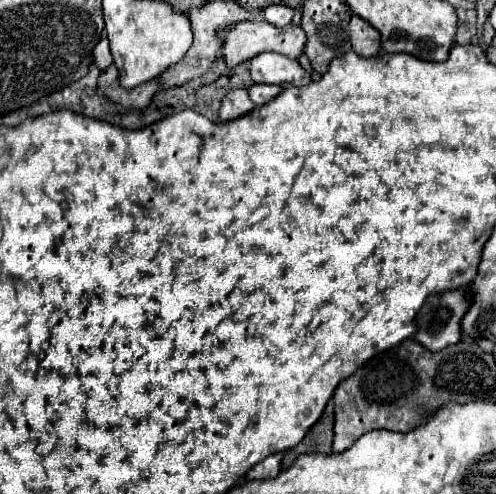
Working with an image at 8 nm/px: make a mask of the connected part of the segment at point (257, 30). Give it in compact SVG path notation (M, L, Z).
M244 20L240 24L228 24L228 28L220 28L218 36L222 38L222 54L228 68L234 68L246 60L252 60L260 52L278 52L286 58L298 58L302 54L306 34L300 26L288 26L288 28L274 28L266 20Z

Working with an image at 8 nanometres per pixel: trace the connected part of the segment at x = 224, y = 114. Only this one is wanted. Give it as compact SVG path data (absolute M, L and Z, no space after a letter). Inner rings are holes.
M230 90L224 100L222 100L222 108L220 108L220 120L228 122L228 120L236 120L244 114L248 114L254 108L252 100L248 98L246 90Z

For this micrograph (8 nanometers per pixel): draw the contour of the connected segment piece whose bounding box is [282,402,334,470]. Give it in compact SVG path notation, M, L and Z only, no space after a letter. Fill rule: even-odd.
M332 402L324 408L324 414L320 416L320 420L306 432L304 440L294 446L292 450L284 452L282 458L282 468L290 468L292 462L306 452L320 452L320 454L330 454L332 452L332 426L334 426L334 410L332 410Z

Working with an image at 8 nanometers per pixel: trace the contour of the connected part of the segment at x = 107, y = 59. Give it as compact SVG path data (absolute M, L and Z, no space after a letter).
M102 38L98 42L98 46L94 48L94 64L104 70L112 64L112 54L110 54L110 48L108 48L108 38Z

